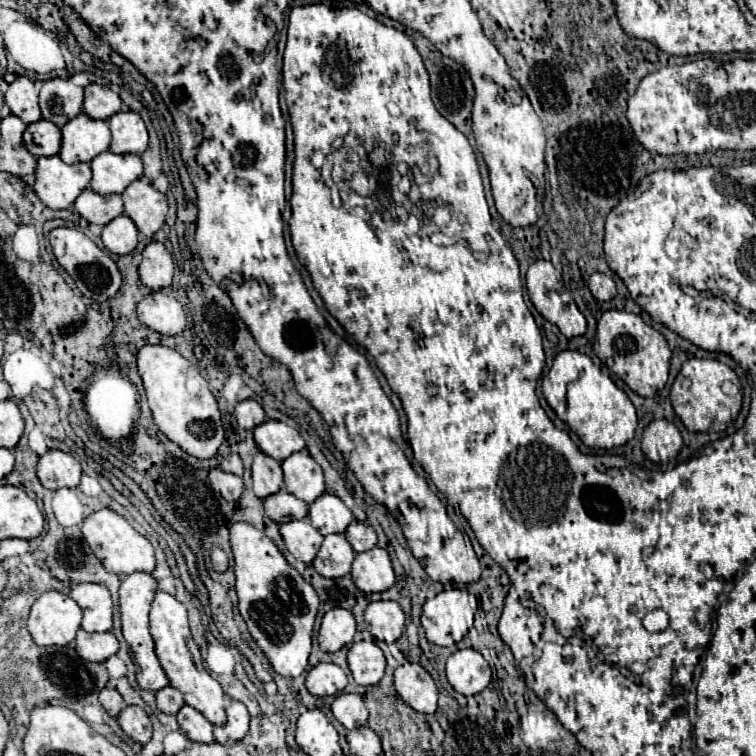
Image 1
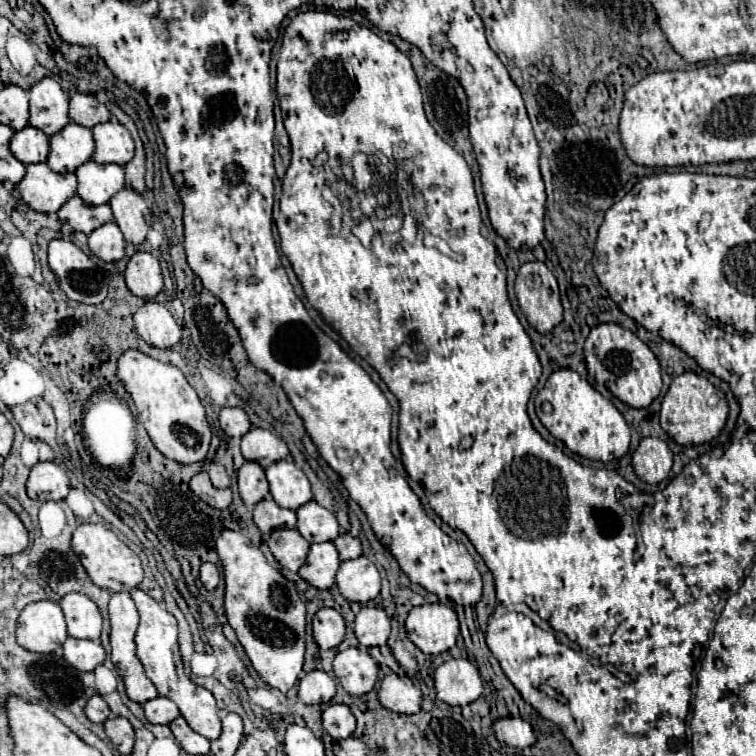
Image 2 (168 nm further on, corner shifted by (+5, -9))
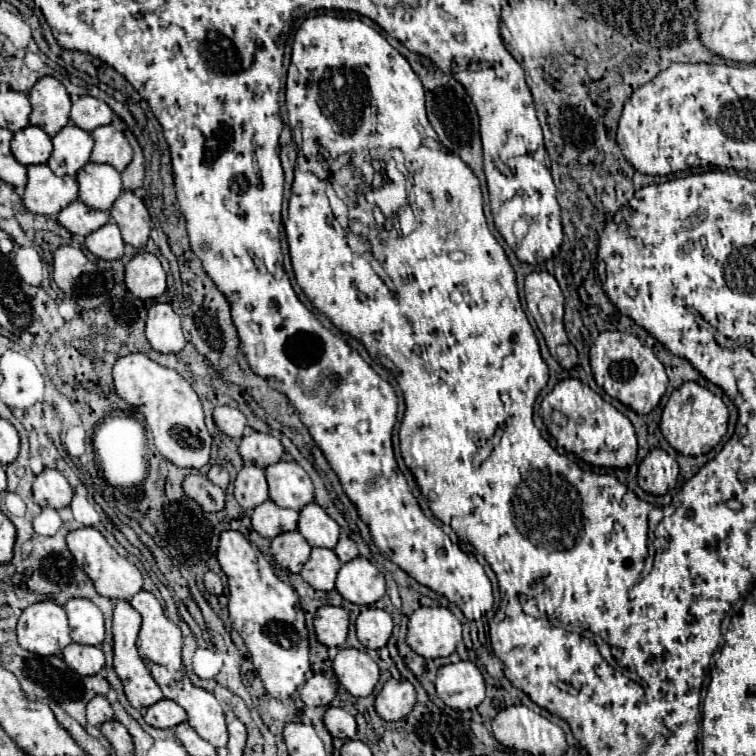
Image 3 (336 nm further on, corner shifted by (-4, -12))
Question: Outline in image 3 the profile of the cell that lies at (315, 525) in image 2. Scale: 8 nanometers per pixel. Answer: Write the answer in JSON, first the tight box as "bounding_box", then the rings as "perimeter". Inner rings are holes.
{"bounding_box":[298,502,340,548],"perimeter":[[[310,502],[304,510],[300,510],[298,532],[308,540],[310,546],[334,548],[340,538],[338,522],[332,520],[328,512],[316,502]]]}

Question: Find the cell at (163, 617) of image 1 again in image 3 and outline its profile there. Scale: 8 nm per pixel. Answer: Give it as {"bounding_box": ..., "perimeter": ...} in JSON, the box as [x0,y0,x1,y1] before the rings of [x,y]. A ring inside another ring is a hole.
{"bounding_box":[130,590,228,748],"perimeter":[[[140,590],[130,600],[130,604],[142,616],[142,628],[140,628],[140,634],[138,634],[138,652],[140,652],[140,658],[144,660],[144,664],[150,670],[150,674],[154,676],[156,684],[164,692],[164,698],[174,700],[176,704],[180,704],[186,710],[186,714],[188,714],[188,724],[204,740],[208,740],[216,748],[222,748],[228,742],[228,730],[226,730],[224,710],[222,710],[220,702],[214,698],[212,692],[194,686],[190,682],[190,678],[186,676],[186,668],[182,664],[182,632],[180,632],[180,628],[172,620],[166,618],[164,608],[160,606],[160,602],[156,600],[156,596],[152,592]]]}

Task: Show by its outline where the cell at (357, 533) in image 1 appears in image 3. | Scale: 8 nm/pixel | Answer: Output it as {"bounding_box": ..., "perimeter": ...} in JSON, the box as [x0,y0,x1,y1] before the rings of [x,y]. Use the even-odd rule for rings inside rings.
{"bounding_box":[334,538,360,562],"perimeter":[[[340,538],[336,548],[334,548],[334,552],[338,554],[340,562],[350,562],[350,560],[354,560],[360,554],[358,552],[358,544],[354,540],[350,540],[350,538]]]}

